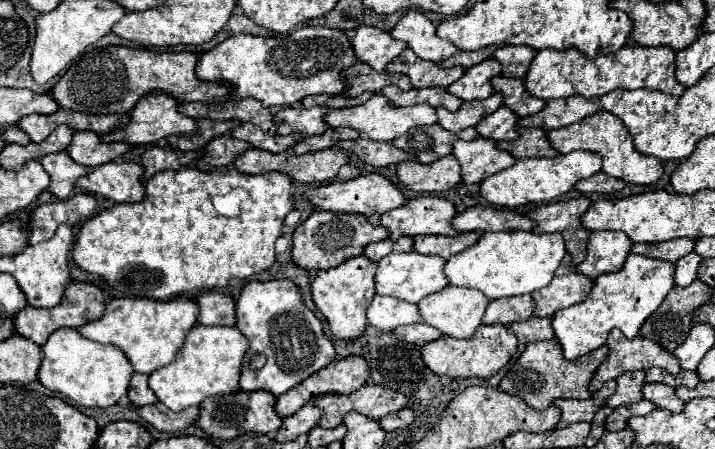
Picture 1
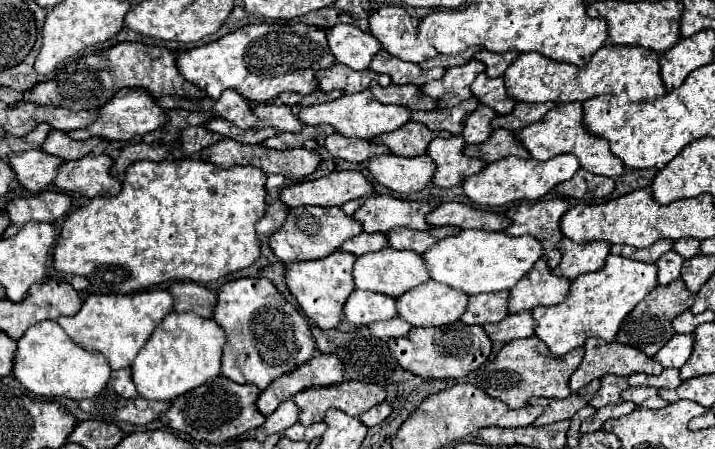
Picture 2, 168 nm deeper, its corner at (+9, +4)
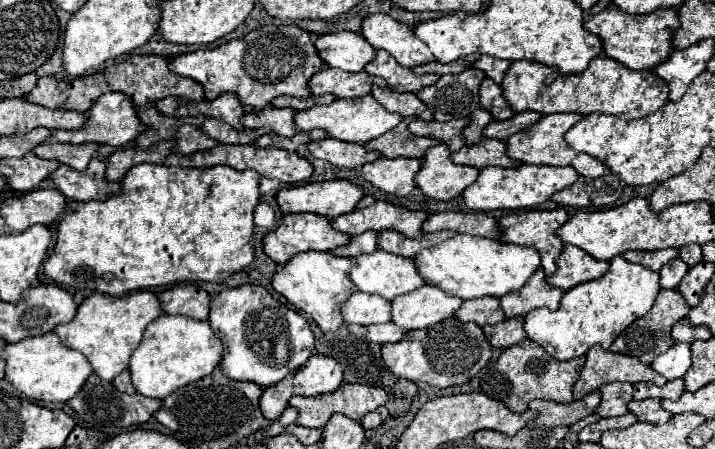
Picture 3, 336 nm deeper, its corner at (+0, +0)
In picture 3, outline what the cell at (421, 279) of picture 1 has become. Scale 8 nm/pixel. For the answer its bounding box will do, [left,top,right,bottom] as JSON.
[350,249,424,301]

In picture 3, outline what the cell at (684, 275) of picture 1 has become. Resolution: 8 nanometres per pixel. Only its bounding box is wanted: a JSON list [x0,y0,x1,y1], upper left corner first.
[660,257,688,289]

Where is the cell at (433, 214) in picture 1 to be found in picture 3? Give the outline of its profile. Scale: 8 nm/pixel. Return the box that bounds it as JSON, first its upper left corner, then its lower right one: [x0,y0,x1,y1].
[330,201,428,237]

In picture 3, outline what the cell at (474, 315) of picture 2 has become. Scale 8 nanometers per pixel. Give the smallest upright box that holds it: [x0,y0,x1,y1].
[454,297,504,327]

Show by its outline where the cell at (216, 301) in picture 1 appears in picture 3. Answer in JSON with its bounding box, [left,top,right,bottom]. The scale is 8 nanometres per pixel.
[158,285,210,321]

